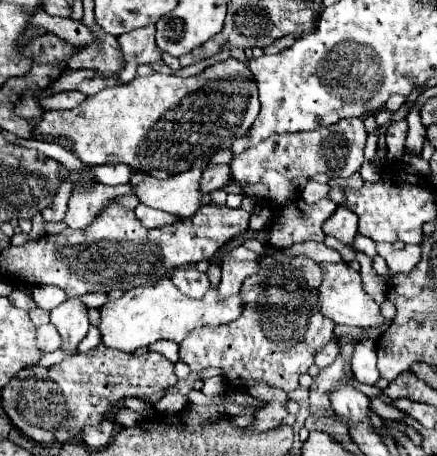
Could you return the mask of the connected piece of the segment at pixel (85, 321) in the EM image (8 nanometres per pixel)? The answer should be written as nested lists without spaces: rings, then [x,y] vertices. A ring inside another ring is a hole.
[[[67,299],[51,311],[51,325],[57,327],[63,343],[61,349],[67,355],[73,355],[81,339],[87,335],[91,323],[87,317],[87,307],[77,299]]]

